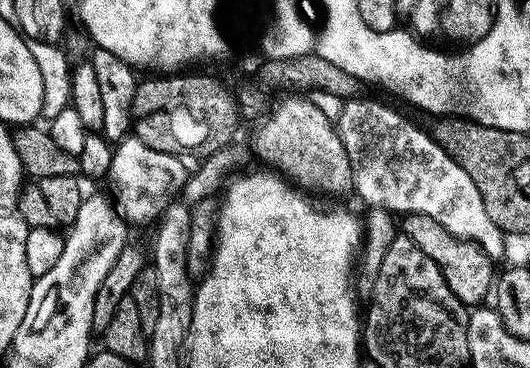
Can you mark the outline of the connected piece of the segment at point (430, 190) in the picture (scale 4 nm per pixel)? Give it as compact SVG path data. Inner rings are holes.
M345 98L334 120L350 161L355 193L372 209L434 217L453 237L475 244L489 259L499 261L504 255L506 235L490 221L482 196L462 165L456 164L427 130L424 132L398 108L380 99L360 98Z

